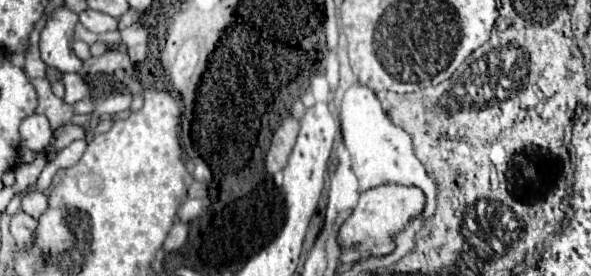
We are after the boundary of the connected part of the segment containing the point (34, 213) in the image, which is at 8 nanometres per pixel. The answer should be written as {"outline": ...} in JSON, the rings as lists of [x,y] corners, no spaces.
{"outline":[[[42,192],[22,194],[22,210],[38,220],[48,210],[48,196],[44,196]]]}

